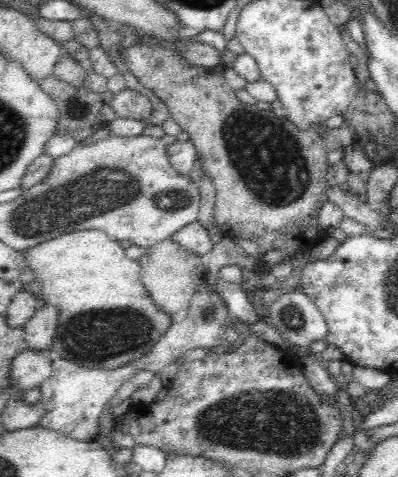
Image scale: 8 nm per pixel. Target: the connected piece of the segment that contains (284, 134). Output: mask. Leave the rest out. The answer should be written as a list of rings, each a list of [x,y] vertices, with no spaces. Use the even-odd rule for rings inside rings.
[[[141,44],[122,50],[120,59],[140,85],[152,90],[166,104],[169,116],[180,130],[188,133],[189,142],[196,148],[200,170],[213,184],[213,223],[220,228],[223,237],[252,240],[259,245],[261,253],[269,248],[280,247],[286,255],[293,256],[310,251],[318,240],[328,236],[325,230],[317,228],[317,214],[327,200],[324,175],[329,167],[328,152],[346,150],[352,146],[356,136],[347,122],[340,128],[330,128],[326,138],[321,140],[317,129],[302,132],[278,111],[259,110],[254,105],[238,101],[235,91],[224,78],[225,68],[222,64],[215,68],[196,67],[174,49]]]

